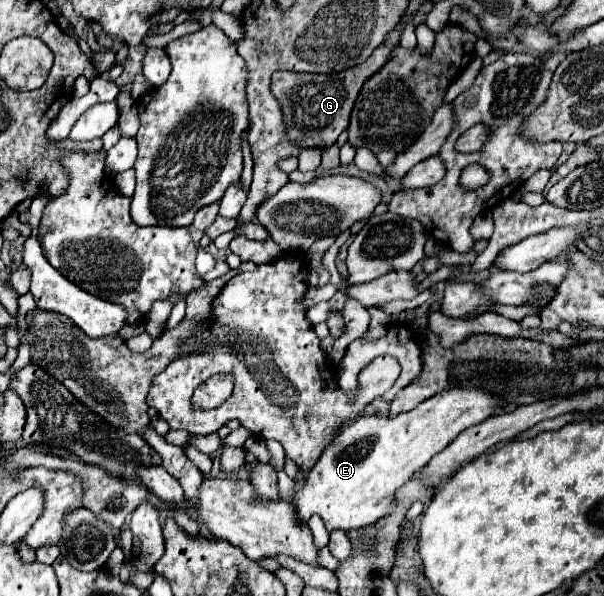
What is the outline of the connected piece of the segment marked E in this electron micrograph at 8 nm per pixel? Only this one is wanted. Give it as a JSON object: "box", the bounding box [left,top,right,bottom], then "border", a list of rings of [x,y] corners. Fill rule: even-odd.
{"box":[292,389,498,531],"border":[[[446,389],[412,411],[392,417],[368,415],[344,427],[326,447],[316,467],[308,471],[304,485],[294,491],[292,503],[296,519],[306,525],[312,515],[320,515],[328,531],[362,529],[384,517],[394,503],[394,491],[404,485],[412,473],[452,443],[464,429],[488,419],[498,401],[488,399],[482,389]]]}

